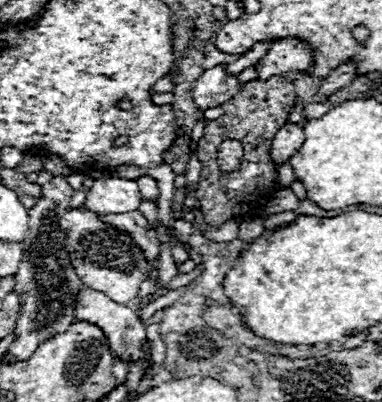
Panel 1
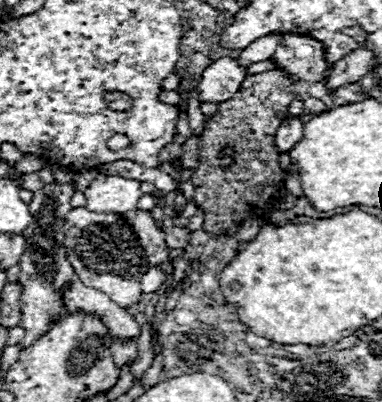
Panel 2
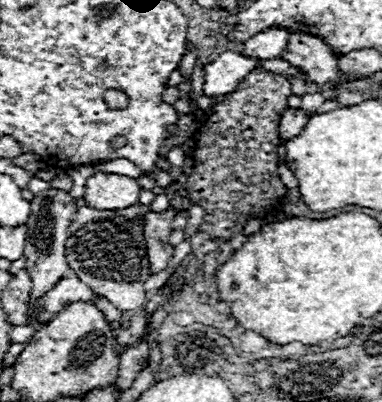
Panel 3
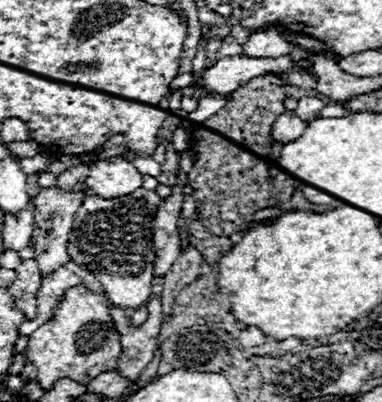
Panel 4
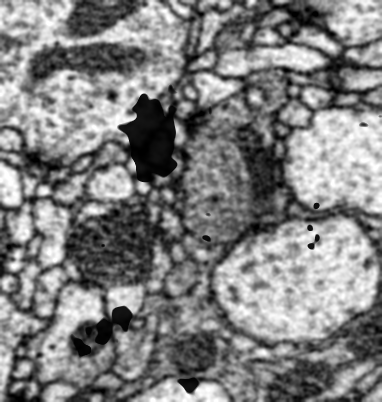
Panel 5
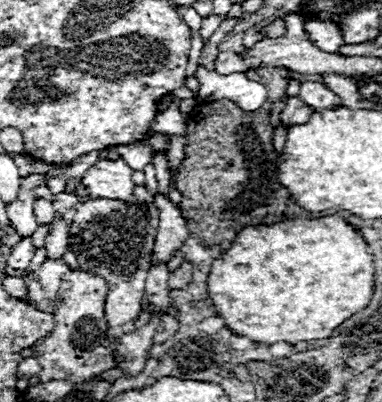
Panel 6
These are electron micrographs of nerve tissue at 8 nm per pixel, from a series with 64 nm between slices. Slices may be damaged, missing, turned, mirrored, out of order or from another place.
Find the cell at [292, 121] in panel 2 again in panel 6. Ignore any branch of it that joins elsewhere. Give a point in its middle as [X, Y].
[296, 112]

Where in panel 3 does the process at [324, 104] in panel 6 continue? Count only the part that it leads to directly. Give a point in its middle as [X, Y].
[311, 103]

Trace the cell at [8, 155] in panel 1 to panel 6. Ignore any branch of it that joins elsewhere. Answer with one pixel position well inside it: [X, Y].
[11, 139]

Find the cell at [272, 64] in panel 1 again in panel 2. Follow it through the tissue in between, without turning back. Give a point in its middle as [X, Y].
[303, 56]

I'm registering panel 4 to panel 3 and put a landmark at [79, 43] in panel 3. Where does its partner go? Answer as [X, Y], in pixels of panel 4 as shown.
[75, 51]

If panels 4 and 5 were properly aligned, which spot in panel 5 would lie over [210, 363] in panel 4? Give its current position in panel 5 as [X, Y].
[207, 369]

